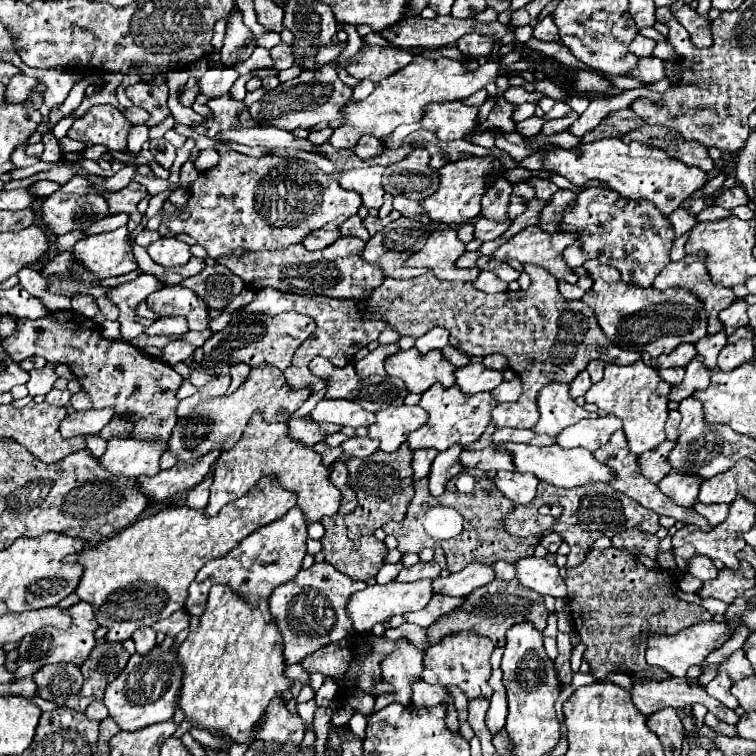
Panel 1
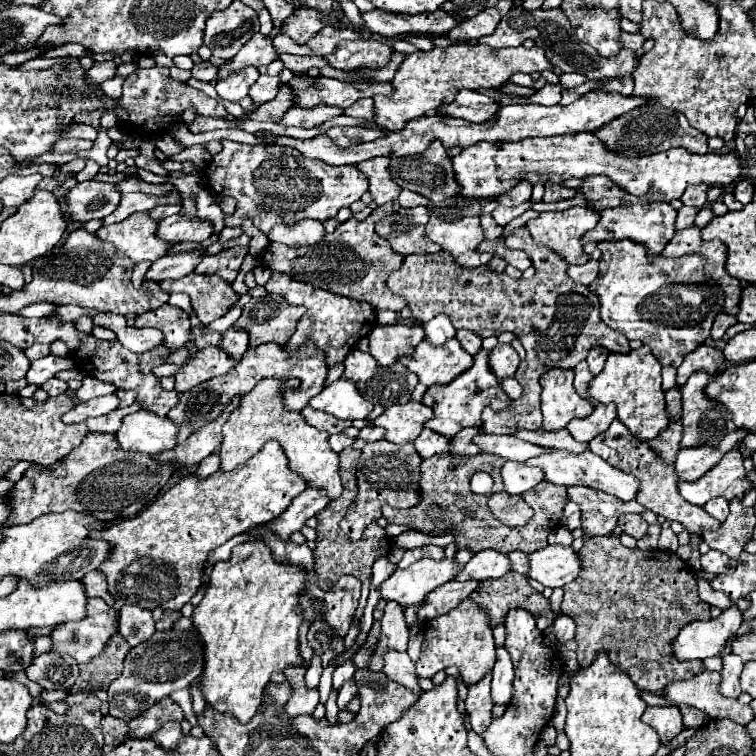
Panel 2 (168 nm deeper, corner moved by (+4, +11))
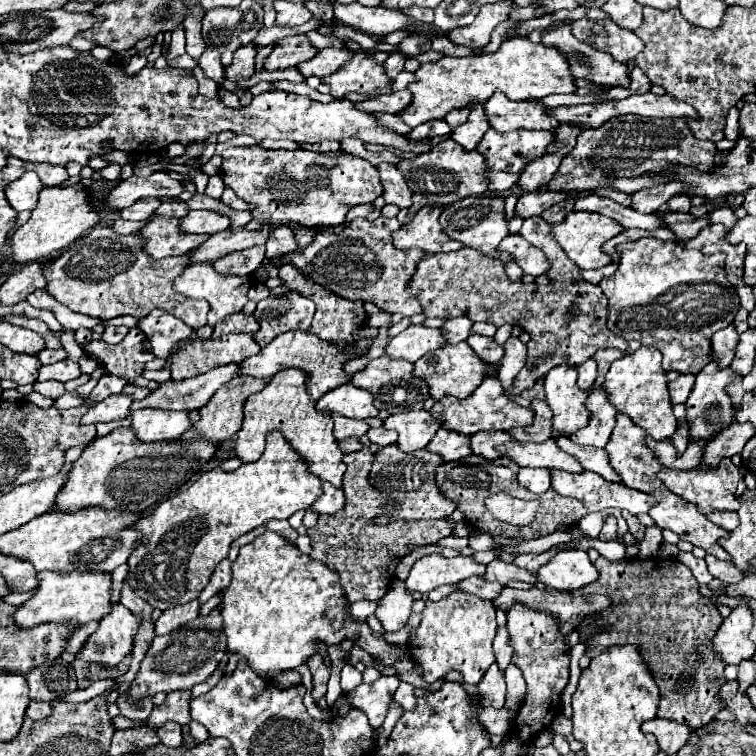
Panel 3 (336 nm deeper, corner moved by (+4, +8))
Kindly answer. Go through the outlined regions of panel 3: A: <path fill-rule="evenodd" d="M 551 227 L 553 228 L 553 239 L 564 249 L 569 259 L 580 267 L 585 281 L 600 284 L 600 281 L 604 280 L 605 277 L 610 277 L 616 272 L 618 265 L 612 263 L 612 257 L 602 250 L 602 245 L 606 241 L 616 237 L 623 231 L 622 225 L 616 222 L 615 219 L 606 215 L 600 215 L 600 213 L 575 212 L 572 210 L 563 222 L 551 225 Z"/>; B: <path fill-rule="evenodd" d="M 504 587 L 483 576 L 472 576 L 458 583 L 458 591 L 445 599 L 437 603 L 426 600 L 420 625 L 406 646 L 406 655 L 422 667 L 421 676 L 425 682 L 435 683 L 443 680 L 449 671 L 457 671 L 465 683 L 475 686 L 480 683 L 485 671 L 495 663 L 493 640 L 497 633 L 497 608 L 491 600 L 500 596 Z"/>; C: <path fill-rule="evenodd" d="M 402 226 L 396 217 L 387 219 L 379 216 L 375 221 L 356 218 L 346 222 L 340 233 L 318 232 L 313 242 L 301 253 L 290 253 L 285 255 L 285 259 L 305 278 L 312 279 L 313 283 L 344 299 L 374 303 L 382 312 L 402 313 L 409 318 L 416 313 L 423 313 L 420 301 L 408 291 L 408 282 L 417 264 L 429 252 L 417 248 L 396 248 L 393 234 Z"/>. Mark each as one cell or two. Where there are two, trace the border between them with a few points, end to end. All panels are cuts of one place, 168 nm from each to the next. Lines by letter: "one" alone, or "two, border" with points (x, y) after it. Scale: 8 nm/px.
A: two, border (611, 263), (609, 262), (598, 268), (581, 270)
B: two, border (458, 590), (471, 592), (490, 600)
C: one

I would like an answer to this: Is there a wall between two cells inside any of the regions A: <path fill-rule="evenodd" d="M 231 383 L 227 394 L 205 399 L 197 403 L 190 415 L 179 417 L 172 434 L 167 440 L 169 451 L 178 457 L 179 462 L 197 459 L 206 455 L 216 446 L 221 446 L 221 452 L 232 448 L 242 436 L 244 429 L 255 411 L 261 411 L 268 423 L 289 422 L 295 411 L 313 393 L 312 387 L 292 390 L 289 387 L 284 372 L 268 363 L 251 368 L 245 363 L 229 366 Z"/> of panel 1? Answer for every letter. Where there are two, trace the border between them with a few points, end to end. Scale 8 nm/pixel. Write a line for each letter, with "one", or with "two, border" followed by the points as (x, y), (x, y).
A: two, border (251, 368), (245, 381), (227, 394)

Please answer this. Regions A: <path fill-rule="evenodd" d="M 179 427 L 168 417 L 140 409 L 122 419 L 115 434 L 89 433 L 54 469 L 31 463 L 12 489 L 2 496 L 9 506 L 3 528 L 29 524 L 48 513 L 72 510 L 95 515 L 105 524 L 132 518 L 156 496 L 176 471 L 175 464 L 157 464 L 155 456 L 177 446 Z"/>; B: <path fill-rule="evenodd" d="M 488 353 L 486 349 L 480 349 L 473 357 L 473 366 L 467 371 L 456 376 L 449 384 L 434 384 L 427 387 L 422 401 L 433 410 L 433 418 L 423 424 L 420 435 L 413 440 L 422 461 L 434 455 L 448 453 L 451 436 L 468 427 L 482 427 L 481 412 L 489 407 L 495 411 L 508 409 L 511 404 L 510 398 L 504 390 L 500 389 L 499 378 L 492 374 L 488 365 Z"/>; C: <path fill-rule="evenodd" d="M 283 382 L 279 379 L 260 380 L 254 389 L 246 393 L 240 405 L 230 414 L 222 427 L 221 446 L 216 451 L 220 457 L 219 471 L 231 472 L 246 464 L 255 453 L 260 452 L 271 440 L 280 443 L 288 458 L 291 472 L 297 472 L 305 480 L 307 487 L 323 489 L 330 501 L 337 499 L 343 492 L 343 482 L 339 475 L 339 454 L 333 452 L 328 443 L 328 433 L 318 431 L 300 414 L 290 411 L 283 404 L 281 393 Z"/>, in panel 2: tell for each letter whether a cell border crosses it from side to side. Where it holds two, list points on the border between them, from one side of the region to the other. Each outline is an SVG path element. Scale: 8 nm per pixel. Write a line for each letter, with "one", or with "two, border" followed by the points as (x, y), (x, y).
A: two, border (115, 434), (114, 437), (121, 449), (144, 453), (154, 457)
B: two, border (423, 427), (425, 426), (450, 437)
C: one

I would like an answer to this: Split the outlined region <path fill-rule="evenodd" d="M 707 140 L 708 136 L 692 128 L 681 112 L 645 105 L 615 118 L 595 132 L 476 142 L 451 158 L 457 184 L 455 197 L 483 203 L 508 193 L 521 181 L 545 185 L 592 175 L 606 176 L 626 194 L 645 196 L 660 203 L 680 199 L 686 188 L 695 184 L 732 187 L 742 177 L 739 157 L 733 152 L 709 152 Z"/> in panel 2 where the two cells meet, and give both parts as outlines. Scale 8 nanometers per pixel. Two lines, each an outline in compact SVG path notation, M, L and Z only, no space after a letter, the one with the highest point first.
M645 105L644 107L634 108L627 114L604 124L604 127L598 128L595 133L609 149L628 157L651 155L678 147L698 155L709 152L708 136L705 136L696 128L692 128L684 114L663 106Z
M595 132L531 137L518 141L476 142L454 155L452 168L457 184L455 197L486 202L511 191L521 181L530 184L562 183L569 178L600 175L612 180L625 193L645 196L650 201L669 203L680 199L687 187L706 183L732 187L742 177L739 157L733 152L692 154L682 147L645 156L628 157L609 149Z

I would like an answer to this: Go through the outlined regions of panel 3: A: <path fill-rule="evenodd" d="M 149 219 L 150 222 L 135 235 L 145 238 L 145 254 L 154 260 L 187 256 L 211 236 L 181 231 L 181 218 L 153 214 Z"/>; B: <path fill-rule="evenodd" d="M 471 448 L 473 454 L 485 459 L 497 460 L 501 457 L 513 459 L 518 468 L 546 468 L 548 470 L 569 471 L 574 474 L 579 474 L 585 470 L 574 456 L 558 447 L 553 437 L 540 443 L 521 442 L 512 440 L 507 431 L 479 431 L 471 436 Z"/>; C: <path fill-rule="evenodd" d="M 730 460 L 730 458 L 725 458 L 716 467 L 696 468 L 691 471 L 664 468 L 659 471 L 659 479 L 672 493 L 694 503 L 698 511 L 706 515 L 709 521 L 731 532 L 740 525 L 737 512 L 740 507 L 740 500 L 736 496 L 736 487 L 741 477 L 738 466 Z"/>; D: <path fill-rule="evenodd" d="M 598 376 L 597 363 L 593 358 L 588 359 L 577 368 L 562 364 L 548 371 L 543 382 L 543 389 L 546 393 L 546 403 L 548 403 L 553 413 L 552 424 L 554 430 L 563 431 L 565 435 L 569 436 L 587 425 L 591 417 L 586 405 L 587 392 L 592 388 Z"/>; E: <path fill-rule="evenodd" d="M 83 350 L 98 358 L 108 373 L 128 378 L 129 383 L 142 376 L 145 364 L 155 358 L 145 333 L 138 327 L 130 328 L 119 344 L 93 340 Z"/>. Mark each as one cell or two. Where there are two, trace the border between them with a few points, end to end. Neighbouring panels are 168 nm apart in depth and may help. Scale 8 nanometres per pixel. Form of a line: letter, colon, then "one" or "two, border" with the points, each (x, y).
A: one
B: two, border (511, 440), (503, 442), (496, 448), (502, 456)
C: two, border (736, 512), (732, 510), (713, 510), (707, 516)
D: two, border (577, 368), (576, 383), (586, 392)
E: one

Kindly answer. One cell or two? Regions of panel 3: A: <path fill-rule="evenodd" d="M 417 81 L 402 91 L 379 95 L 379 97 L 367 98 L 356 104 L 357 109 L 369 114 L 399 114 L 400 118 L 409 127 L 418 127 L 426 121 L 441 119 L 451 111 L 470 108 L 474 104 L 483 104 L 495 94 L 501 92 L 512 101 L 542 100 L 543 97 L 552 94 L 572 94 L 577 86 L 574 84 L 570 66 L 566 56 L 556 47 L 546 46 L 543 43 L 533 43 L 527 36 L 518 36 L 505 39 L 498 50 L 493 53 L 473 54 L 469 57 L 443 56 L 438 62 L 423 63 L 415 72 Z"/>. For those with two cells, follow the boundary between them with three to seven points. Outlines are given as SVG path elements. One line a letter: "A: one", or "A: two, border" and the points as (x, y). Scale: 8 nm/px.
A: two, border (407, 89), (412, 94), (412, 100), (398, 113)

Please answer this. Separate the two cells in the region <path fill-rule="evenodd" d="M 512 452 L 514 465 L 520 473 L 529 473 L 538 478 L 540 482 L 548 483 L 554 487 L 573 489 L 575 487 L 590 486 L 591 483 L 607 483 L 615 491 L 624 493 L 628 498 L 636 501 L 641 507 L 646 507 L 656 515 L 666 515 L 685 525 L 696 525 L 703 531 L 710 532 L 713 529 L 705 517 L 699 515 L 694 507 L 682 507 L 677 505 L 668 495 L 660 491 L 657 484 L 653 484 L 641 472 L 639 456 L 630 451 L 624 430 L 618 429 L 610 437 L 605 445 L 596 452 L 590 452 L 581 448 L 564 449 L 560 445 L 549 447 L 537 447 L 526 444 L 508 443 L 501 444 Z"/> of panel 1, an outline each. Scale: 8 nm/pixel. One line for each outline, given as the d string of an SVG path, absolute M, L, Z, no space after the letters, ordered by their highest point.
M618 429L610 437L605 445L598 448L596 452L593 452L594 458L600 463L604 463L610 467L615 475L615 479L610 482L610 486L615 491L620 491L624 493L628 498L636 501L641 507L646 507L649 511L653 511L656 515L666 515L666 517L671 517L680 523L685 523L685 525L696 525L700 527L703 531L710 532L713 529L712 524L710 524L705 517L699 515L694 507L682 507L682 505L677 505L668 495L664 495L660 491L657 484L653 484L646 476L641 472L639 465L639 456L630 451L628 448L628 442L626 440L624 430Z
M518 443L501 444L500 446L512 452L514 465L518 472L532 474L540 482L548 483L554 487L567 490L590 486L591 483L610 484L615 479L612 469L608 465L597 461L593 452L581 448L564 449L560 445L537 447Z

